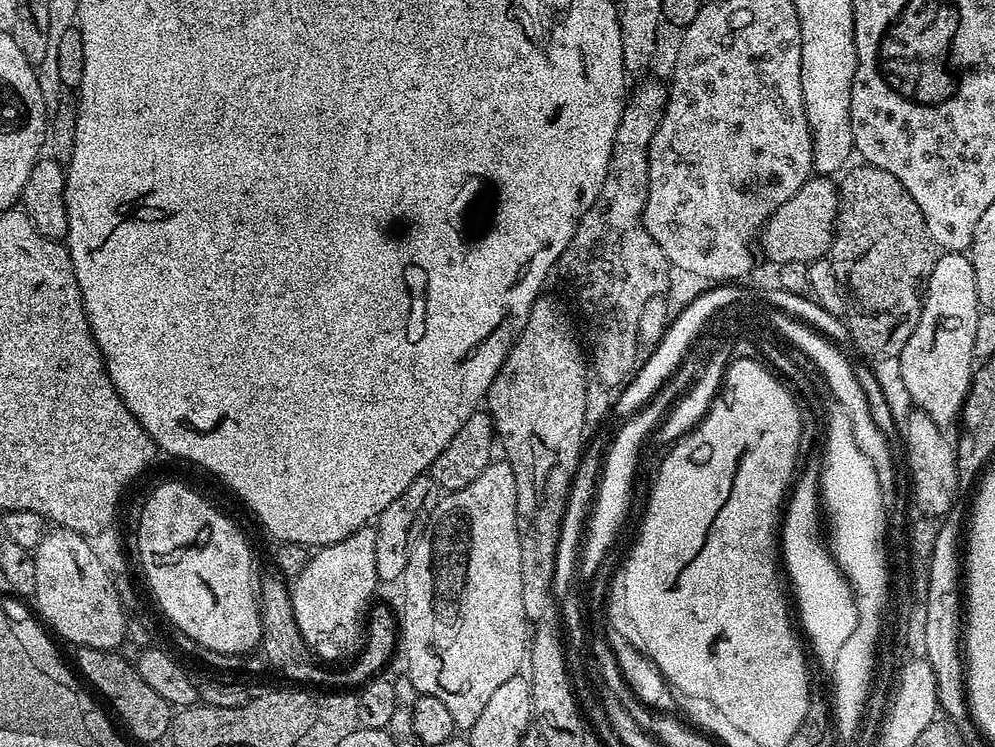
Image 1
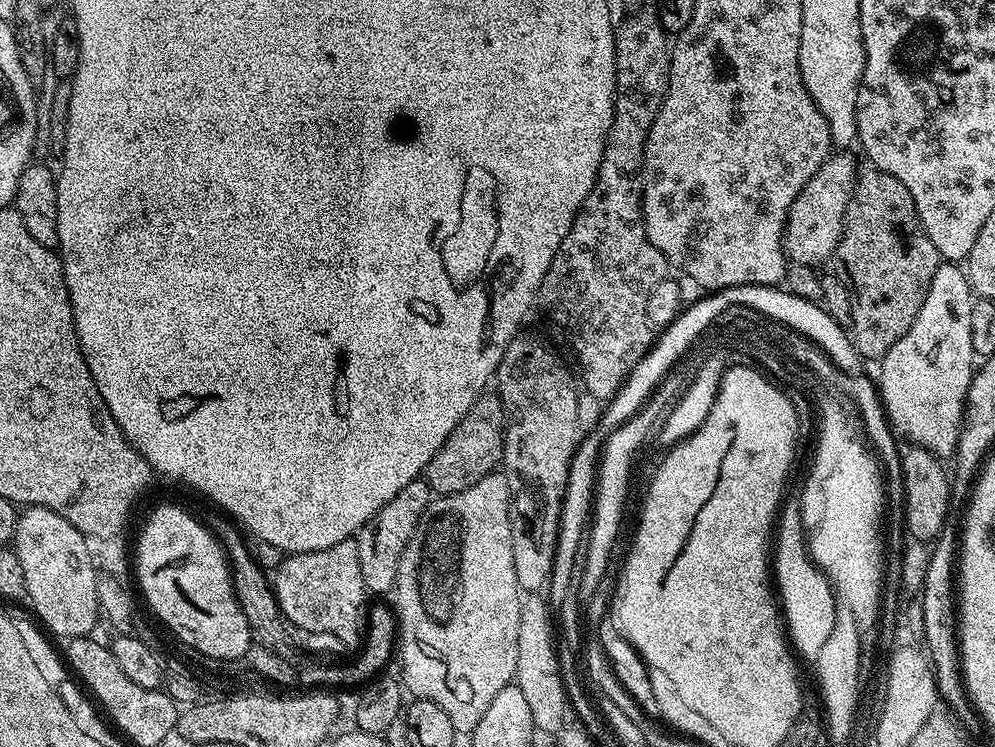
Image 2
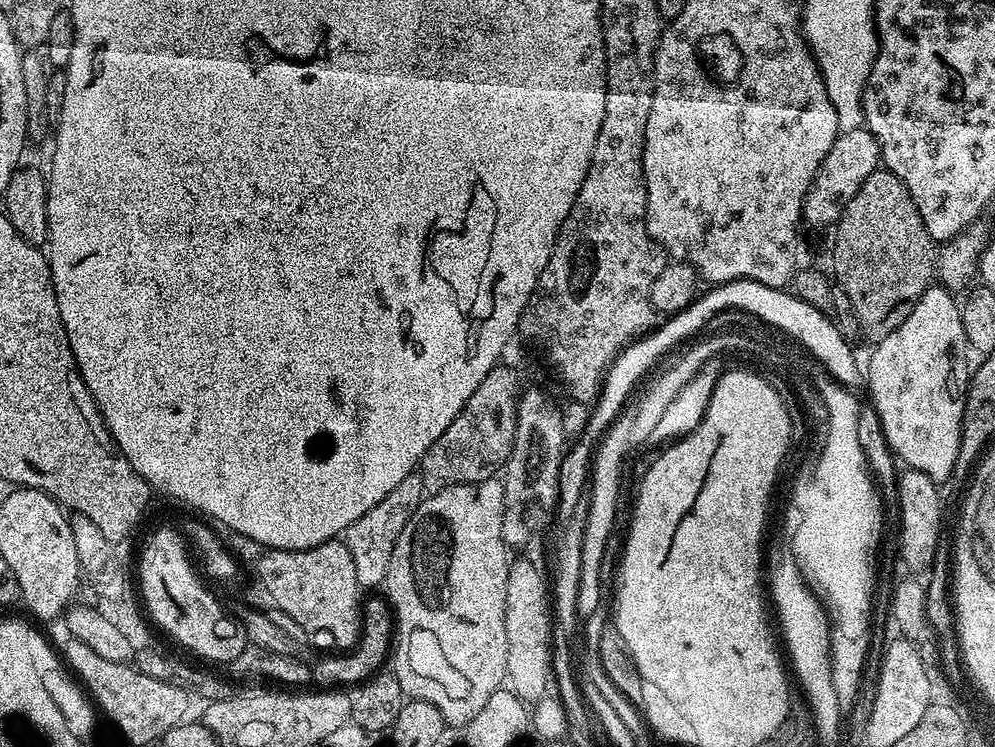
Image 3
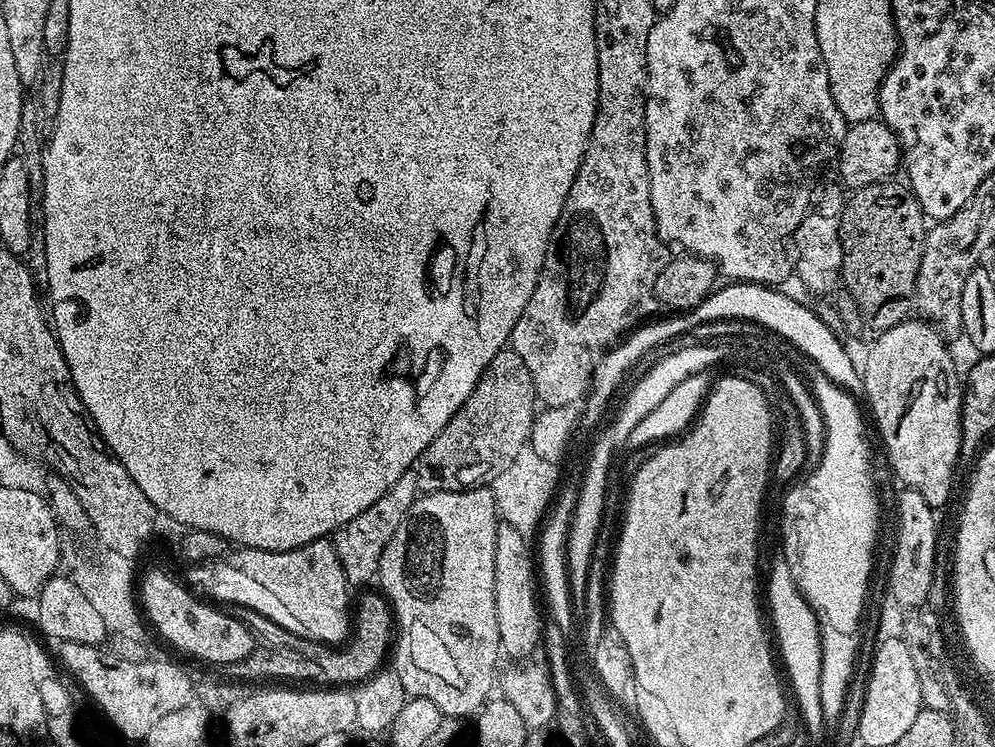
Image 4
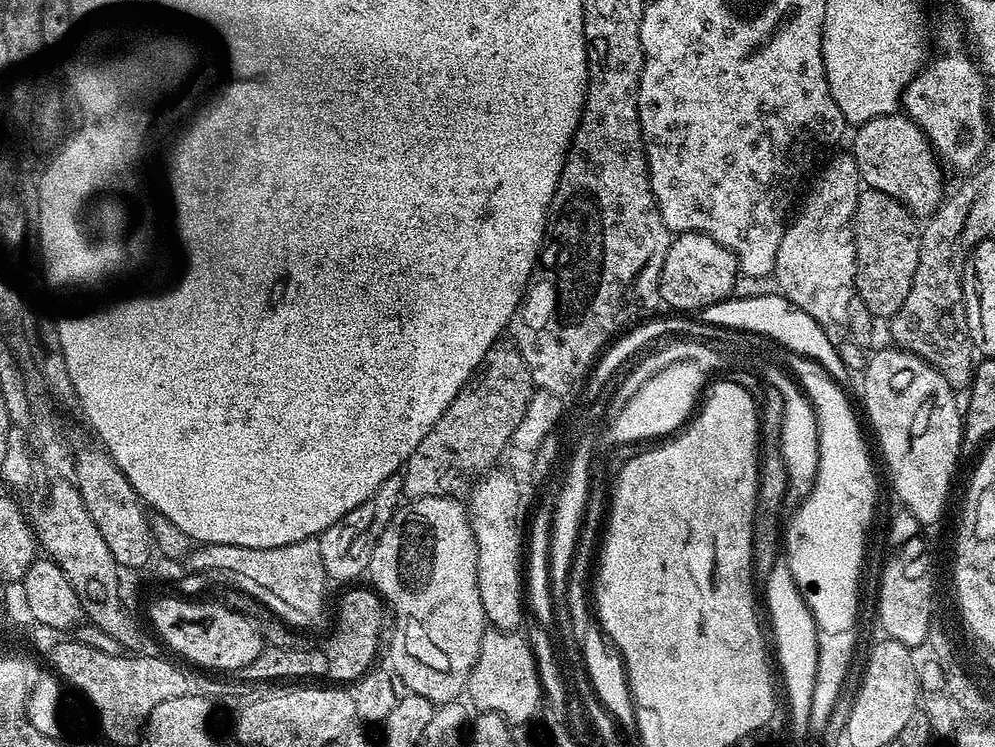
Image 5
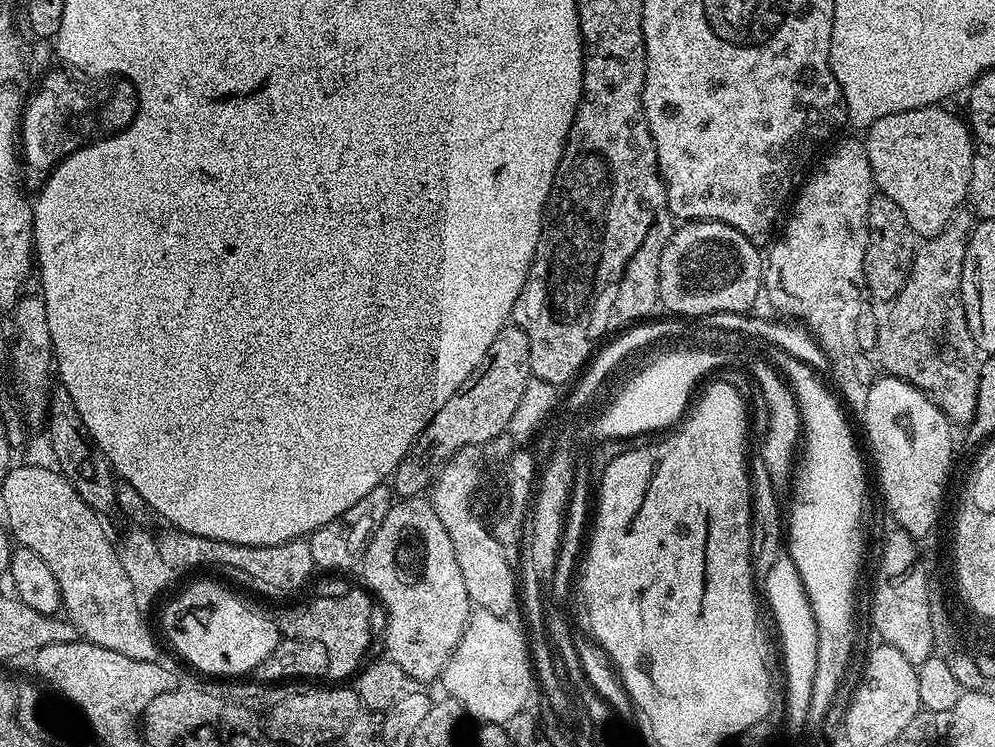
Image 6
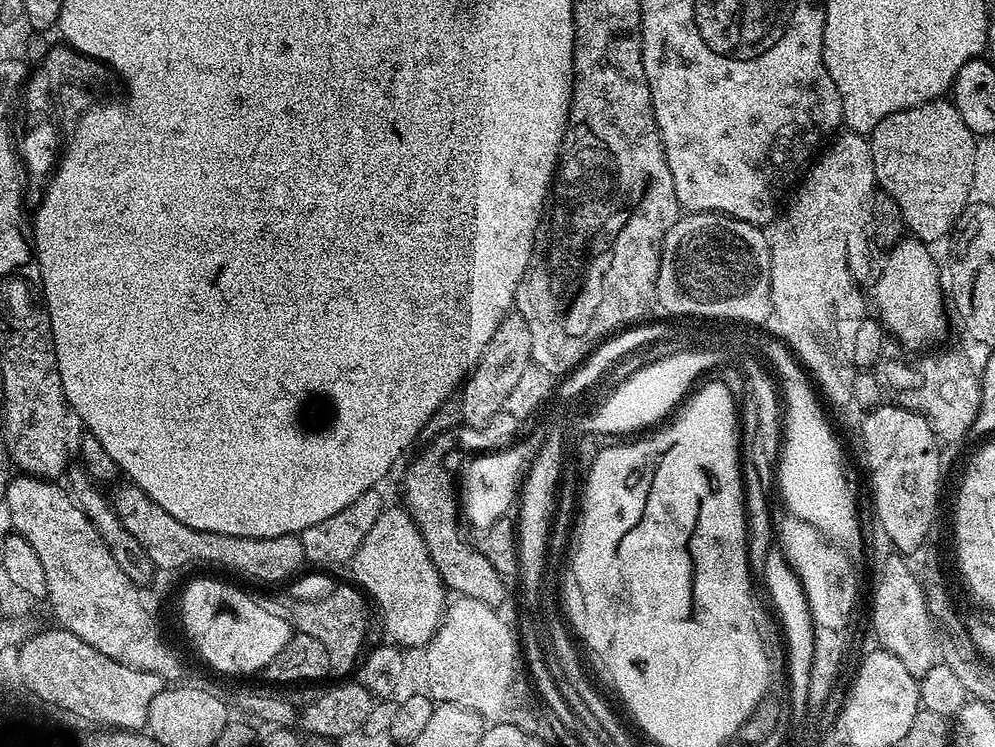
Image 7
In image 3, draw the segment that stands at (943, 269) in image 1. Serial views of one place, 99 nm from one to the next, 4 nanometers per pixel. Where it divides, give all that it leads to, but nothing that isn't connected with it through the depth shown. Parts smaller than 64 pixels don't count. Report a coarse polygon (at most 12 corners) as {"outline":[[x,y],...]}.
{"outline":[[929,286],[866,360],[897,461],[957,464],[970,357],[962,308]]}

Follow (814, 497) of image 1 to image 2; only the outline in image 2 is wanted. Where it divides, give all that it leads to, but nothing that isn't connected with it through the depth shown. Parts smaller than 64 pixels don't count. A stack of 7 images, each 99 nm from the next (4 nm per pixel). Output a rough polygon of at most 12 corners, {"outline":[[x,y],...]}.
{"outline":[[799,503],[774,528],[774,588],[806,652],[832,626],[832,585],[808,555]]}

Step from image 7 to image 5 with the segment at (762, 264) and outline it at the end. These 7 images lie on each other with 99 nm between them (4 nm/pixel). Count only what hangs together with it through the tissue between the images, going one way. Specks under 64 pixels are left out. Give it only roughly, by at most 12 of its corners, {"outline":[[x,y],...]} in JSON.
{"outline":[[681,232],[662,262],[660,298],[692,314],[734,292],[731,250]]}

